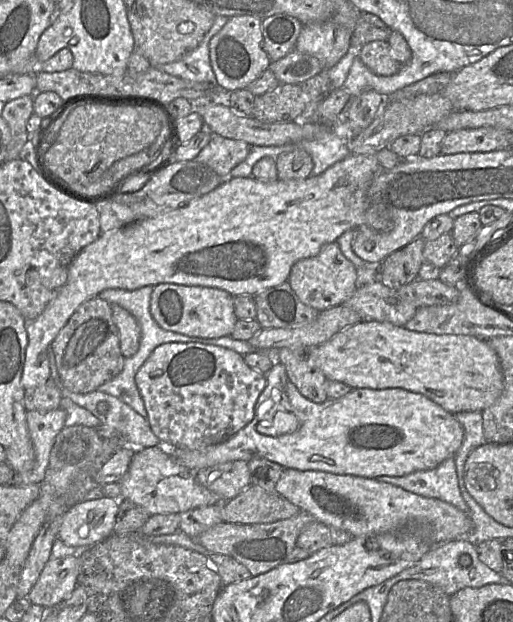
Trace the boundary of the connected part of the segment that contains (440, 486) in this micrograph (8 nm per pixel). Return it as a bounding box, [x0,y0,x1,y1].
[376,456,469,515]

